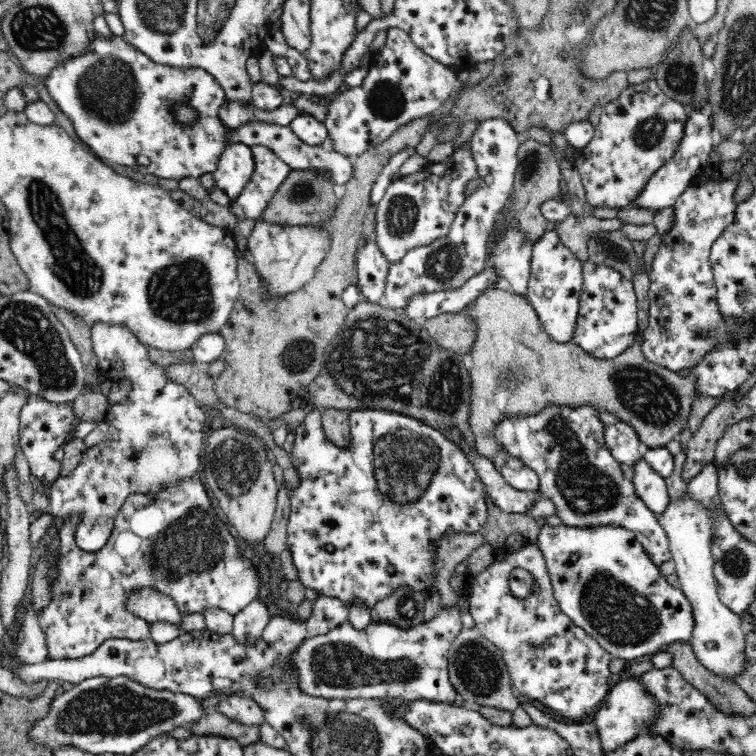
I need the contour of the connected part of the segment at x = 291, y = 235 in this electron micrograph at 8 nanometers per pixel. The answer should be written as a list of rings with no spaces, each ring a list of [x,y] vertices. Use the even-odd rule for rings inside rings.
[[[260,218],[254,222],[254,228],[247,238],[247,248],[254,264],[263,278],[268,280],[270,287],[284,295],[302,287],[314,276],[328,250],[328,239],[326,239],[326,228],[316,231],[304,226],[270,223]]]

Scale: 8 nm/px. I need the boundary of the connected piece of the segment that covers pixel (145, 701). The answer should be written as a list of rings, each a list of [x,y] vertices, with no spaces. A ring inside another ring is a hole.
[[[127,674],[116,676],[94,676],[84,678],[76,683],[72,690],[59,691],[52,701],[49,715],[35,726],[31,736],[43,740],[50,748],[57,744],[69,742],[92,754],[112,752],[114,754],[133,755],[146,746],[153,738],[162,735],[172,735],[176,728],[191,728],[208,715],[210,710],[203,705],[203,699],[186,694],[182,691],[174,692],[170,689],[156,689],[146,686]]]

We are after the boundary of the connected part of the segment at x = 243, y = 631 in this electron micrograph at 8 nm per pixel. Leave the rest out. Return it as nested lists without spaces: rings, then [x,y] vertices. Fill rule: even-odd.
[[[256,599],[247,604],[233,617],[233,634],[236,639],[258,639],[270,621],[270,610],[262,600]]]

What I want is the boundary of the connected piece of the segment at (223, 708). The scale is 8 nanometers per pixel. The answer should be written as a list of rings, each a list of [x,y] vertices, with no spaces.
[[[226,695],[213,705],[213,709],[231,721],[258,727],[264,722],[262,707],[247,695]]]

